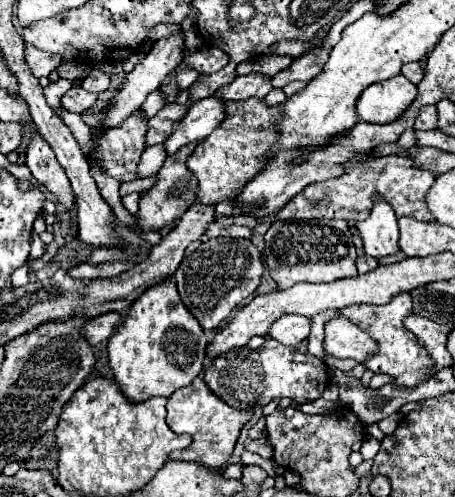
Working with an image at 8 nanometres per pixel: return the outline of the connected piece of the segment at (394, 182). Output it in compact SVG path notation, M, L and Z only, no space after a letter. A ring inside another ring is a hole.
M388 155L388 157L370 157L362 163L358 161L346 161L344 167L348 167L348 173L312 183L302 189L300 195L292 197L280 211L278 219L318 219L318 217L334 217L334 219L346 219L346 221L364 221L370 215L372 209L372 195L380 193L396 211L398 217L412 215L420 221L434 221L432 213L428 211L424 203L424 195L434 183L434 175L422 169L412 167L410 157L402 155Z

